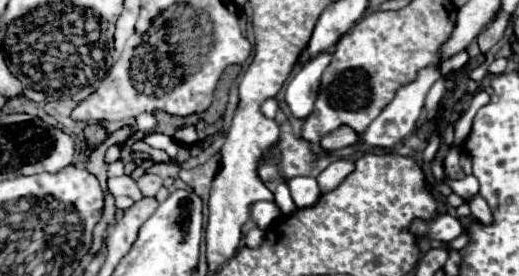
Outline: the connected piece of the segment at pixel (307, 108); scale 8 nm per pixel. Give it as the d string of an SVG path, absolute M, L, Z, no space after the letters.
M319 53L289 79L285 87L285 103L295 119L305 119L313 111L319 81L329 61L331 53Z

